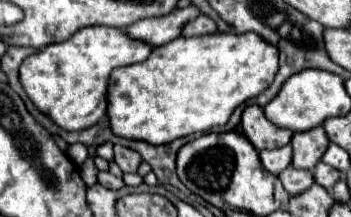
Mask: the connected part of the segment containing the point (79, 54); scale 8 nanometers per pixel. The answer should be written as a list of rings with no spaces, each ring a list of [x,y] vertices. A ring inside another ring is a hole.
[[[104,26],[82,28],[66,42],[46,46],[30,54],[20,64],[20,84],[34,106],[56,126],[68,132],[76,132],[90,128],[104,118],[110,72],[118,66],[144,62],[148,56],[150,46],[132,40],[124,30]]]

